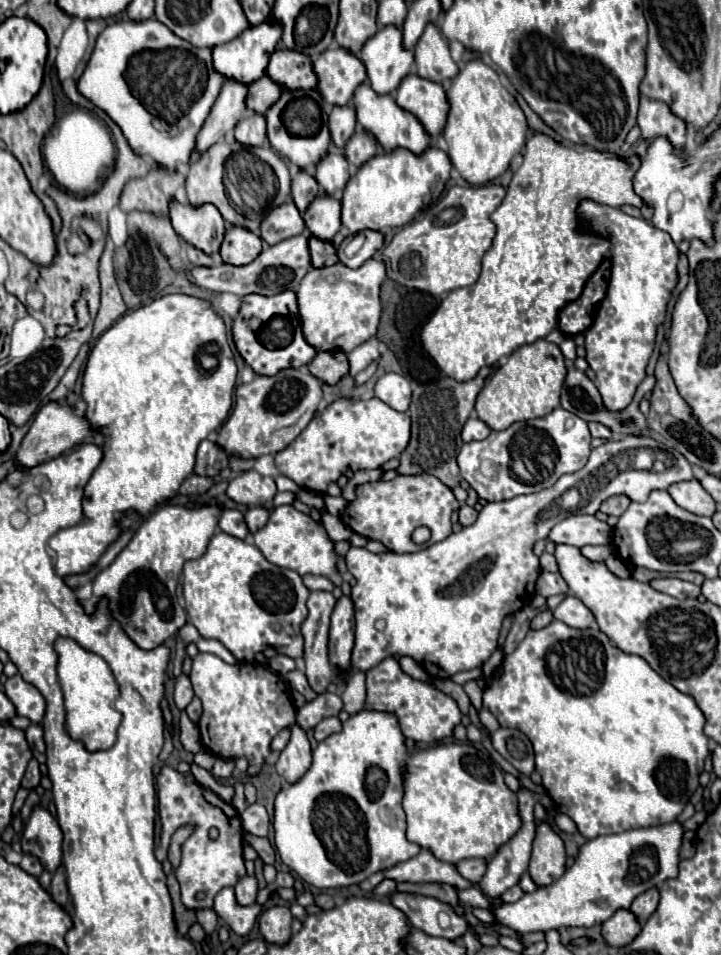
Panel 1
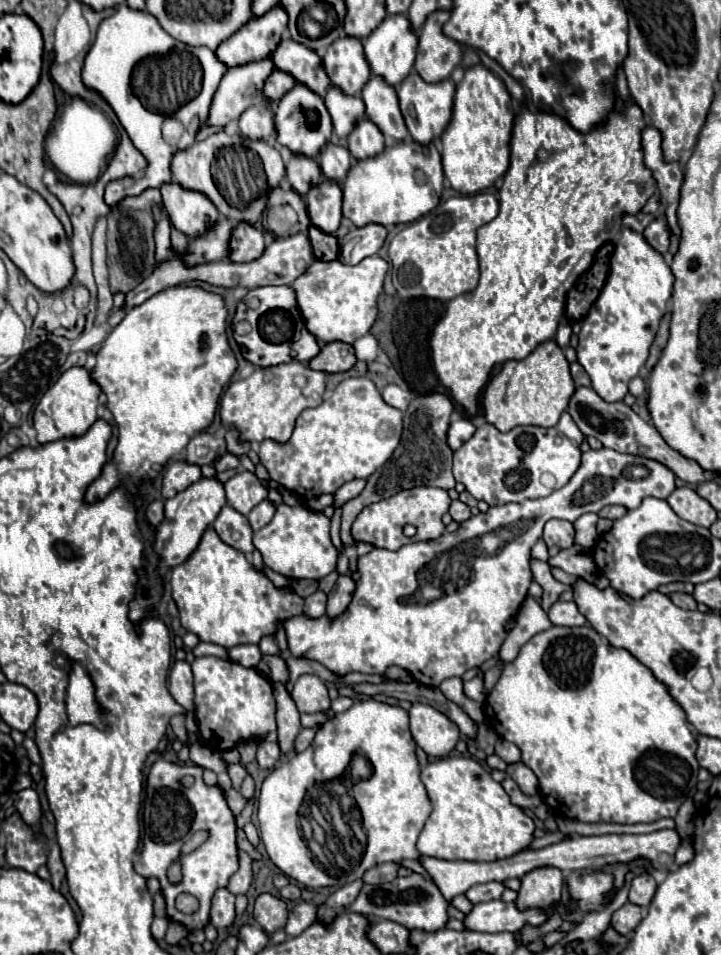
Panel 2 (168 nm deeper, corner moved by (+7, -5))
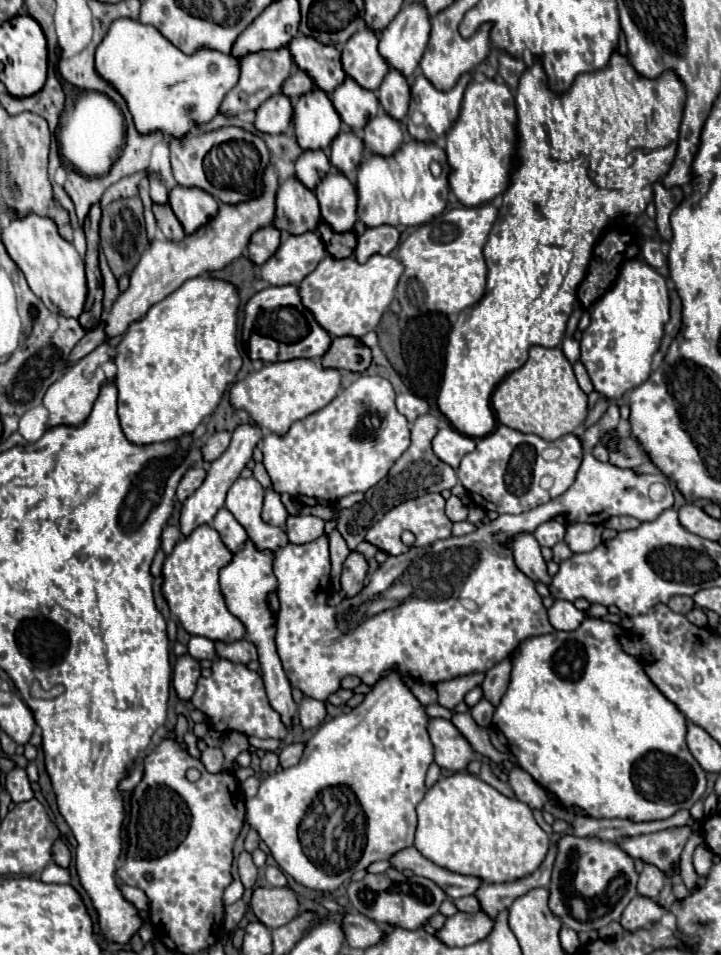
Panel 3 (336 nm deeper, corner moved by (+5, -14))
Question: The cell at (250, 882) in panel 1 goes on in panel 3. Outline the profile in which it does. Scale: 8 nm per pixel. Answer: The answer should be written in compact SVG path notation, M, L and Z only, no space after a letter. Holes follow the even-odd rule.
M246 850L240 852L240 856L238 856L238 870L240 870L240 880L242 880L242 884L244 884L246 888L252 888L254 882L256 882L258 870L256 870L256 866L254 866L254 862L252 862L250 852L246 852Z

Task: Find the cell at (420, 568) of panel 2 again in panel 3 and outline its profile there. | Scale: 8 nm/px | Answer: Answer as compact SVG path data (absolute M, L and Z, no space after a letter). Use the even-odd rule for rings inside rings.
M586 452L586 454L584 454L584 460L582 460L582 464L580 464L580 468L578 468L578 478L574 480L574 484L572 484L572 486L570 486L560 498L554 498L554 500L550 500L548 504L542 504L542 506L538 506L538 508L534 508L534 510L528 510L528 512L522 512L522 514L518 514L518 516L514 516L514 514L500 514L494 522L488 522L488 524L480 526L474 534L466 534L466 536L460 536L460 538L450 536L450 538L446 538L446 540L438 540L438 542L434 542L434 544L430 544L430 546L424 546L424 548L410 548L406 554L390 556L390 558L388 558L388 560L386 560L386 562L384 562L384 564L382 564L382 566L370 576L370 582L362 588L360 594L356 594L354 598L346 598L346 600L342 600L338 606L329 606L327 604L327 595L322 592L322 589L330 588L329 539L326 538L326 536L320 536L320 538L317 538L308 544L288 544L286 548L276 550L276 560L274 560L274 574L276 574L276 578L278 578L278 600L280 600L276 646L278 646L280 660L282 660L282 664L284 664L286 676L288 676L292 688L298 688L304 696L308 696L308 698L316 698L316 700L326 700L330 694L334 694L336 690L340 690L340 682L342 682L342 678L344 678L344 676L350 676L350 674L362 678L364 684L374 686L374 684L378 682L378 678L380 678L384 672L392 670L392 668L400 668L400 672L410 674L414 680L420 680L420 682L426 682L426 684L436 684L436 682L440 682L440 680L450 680L450 678L456 678L456 676L462 676L462 674L472 674L472 672L488 672L488 670L494 668L498 662L502 662L502 660L504 660L504 658L506 658L506 656L508 656L508 654L510 654L510 652L512 652L522 640L526 640L526 638L530 638L530 636L550 634L550 632L554 630L554 628L550 626L550 622L548 622L546 608L544 608L544 604L542 604L540 594L538 594L536 588L534 588L534 582L532 582L526 574L518 572L518 568L516 568L516 564L514 564L510 552L496 552L498 548L504 548L502 544L504 544L512 534L516 534L516 532L524 532L524 530L526 530L526 532L534 532L534 528L538 528L538 524L542 524L542 522L554 518L556 514L566 514L568 524L574 524L576 520L580 520L580 522L588 522L588 524L604 524L604 522L606 522L608 518L612 518L612 516L632 516L632 518L638 518L638 520L642 520L642 522L648 522L648 520L656 520L664 510L672 508L672 504L674 504L672 488L670 488L668 480L666 480L662 474L654 474L654 476L650 476L650 474L642 474L642 476L638 476L638 474L634 474L632 470L620 470L620 468L608 464L608 462L604 464L604 462L596 460L590 452ZM656 482L660 482L660 484L666 486L666 494L664 494L664 498L662 498L660 502L654 502L654 500L650 500L650 496L648 496L650 486L656 484ZM394 584L402 584L402 586L406 588L404 598L398 598L398 606L396 606L396 610L388 610L388 608L384 608L386 604L378 606L378 596L380 596L382 592L386 592L390 586L394 586Z

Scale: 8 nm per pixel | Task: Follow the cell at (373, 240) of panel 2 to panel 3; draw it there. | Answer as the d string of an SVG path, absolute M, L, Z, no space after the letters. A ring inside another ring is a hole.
M376 226L368 228L362 236L358 236L358 246L354 256L358 262L366 262L372 254L390 254L400 240L400 232L394 226Z

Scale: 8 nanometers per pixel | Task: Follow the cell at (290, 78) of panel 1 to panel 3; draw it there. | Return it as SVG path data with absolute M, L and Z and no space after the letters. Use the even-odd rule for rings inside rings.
M300 32L290 42L288 48L292 52L294 62L302 70L310 72L314 84L324 92L330 94L346 78L346 72L340 60L340 50L334 44L322 44L316 38Z

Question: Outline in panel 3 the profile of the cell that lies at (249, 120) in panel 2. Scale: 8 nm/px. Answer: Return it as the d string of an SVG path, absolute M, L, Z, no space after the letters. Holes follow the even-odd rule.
M274 94L270 96L256 114L256 128L266 134L280 134L292 130L292 100L286 94Z

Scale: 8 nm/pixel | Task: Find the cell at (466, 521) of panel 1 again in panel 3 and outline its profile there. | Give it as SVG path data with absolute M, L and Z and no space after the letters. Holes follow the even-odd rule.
M450 496L450 498L446 500L446 516L448 516L452 522L466 520L468 508L462 504L462 500L460 500L458 496Z

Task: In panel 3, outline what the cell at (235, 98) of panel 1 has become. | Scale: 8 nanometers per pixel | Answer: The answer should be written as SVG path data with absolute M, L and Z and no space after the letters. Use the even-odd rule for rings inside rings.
M278 48L274 52L252 52L252 54L246 54L240 62L240 80L238 84L224 96L222 100L222 106L220 106L220 112L224 114L242 114L246 110L256 110L266 98L282 92L282 84L284 80L294 72L296 64L292 60L292 54L286 48Z

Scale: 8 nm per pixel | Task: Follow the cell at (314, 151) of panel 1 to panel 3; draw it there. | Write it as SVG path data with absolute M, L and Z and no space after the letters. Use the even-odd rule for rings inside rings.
M314 88L312 92L300 96L300 100L296 102L294 126L302 150L326 150L334 136L338 136L342 120L330 96L324 90Z

